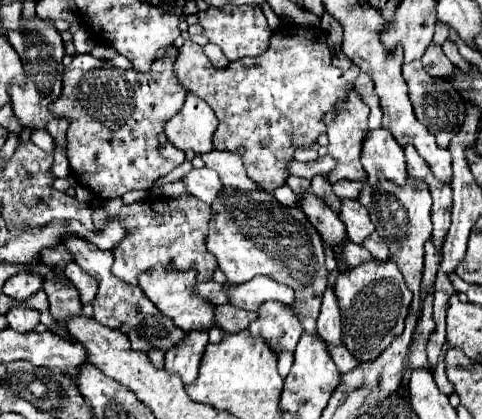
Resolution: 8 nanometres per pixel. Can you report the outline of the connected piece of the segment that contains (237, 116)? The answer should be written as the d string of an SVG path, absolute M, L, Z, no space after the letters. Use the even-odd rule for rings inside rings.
M282 28L272 34L266 52L256 58L234 60L226 68L216 68L202 46L192 40L184 42L176 60L176 76L180 76L180 82L188 92L200 96L218 118L214 148L240 154L248 176L264 190L272 190L268 188L268 180L286 180L288 170L284 168L284 160L292 160L296 148L308 148L308 144L314 144L314 140L324 134L322 116L332 112L348 96L350 88L346 84L354 84L358 72L358 66L340 70L332 64L332 50L320 28Z

